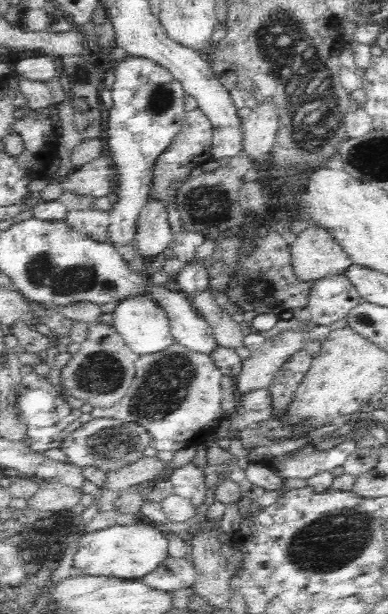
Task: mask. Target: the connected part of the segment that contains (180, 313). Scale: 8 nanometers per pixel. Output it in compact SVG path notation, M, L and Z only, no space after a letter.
M148 284L153 297L165 307L171 320L173 339L198 354L213 358L217 352L218 343L214 331L206 319L198 317L194 306L179 291L169 290L165 286Z

